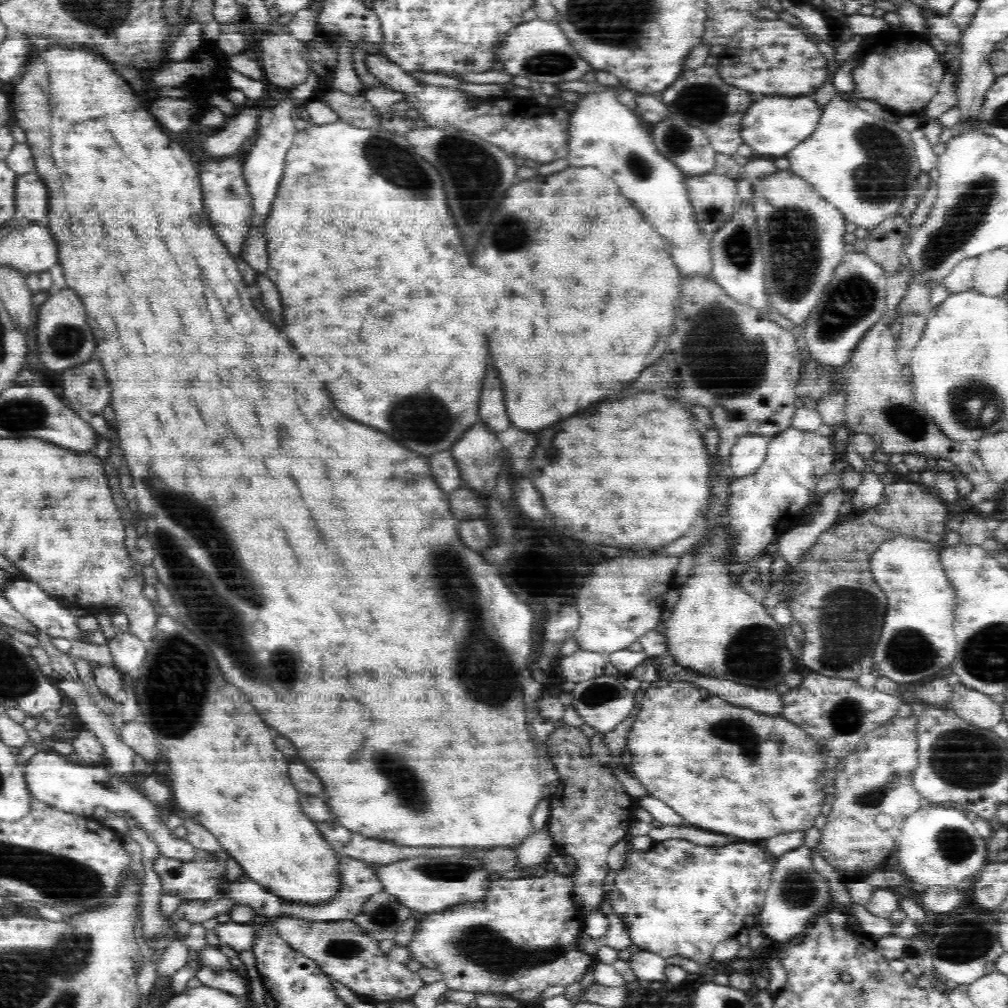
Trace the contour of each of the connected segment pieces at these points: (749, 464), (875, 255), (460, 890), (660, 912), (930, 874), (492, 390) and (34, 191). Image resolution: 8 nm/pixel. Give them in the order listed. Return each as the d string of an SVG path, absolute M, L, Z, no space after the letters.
M746 435L732 447L728 467L733 477L752 474L765 460L770 437Z
M899 214L895 217L890 217L885 222L882 222L881 225L868 229L868 236L864 240L860 240L860 252L876 261L883 268L885 274L896 275L901 270L901 267L909 264L909 259L905 254L905 247L910 244L912 231L909 220Z
M448 857L448 858L410 858L410 860L396 859L398 862L390 863L372 863L371 868L375 876L382 881L383 891L394 896L402 902L403 905L418 912L430 914L440 912L450 907L461 905L467 902L476 902L485 897L487 887L490 886L490 878L495 874L490 874L482 865L482 860L472 857Z
M666 840L660 842L656 850L646 854L634 852L628 862L632 864L632 870L617 872L615 892L609 896L612 910L622 918L633 944L664 958L682 956L698 964L708 964L718 942L736 938L744 928L746 916L756 915L756 912L762 910L766 886L770 886L770 870L774 868L774 856L748 842L726 846L696 846L688 840Z
M928 805L911 814L896 838L897 868L912 883L959 888L978 875L987 860L987 838L981 837L967 811L950 805Z
M492 368L488 370L484 378L484 390L482 390L482 400L480 400L480 421L496 434L512 426L510 417L506 414L506 406L504 406L502 382Z
M37 172L20 175L15 182L15 219L46 226L46 184Z

